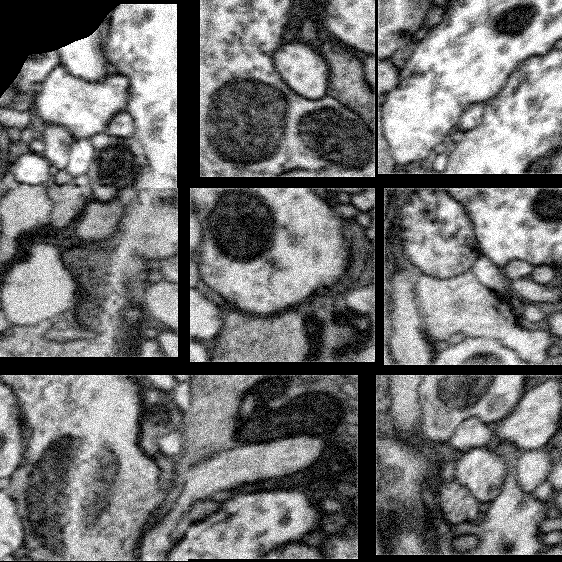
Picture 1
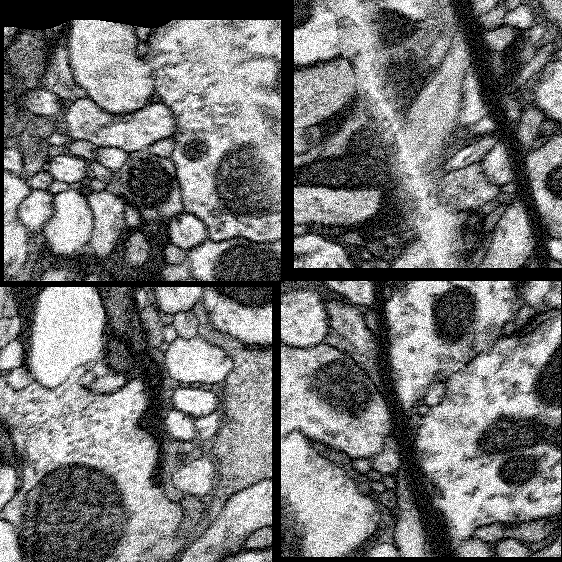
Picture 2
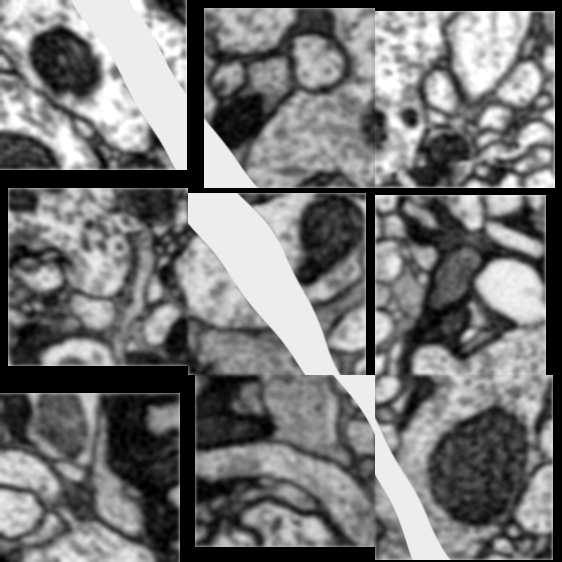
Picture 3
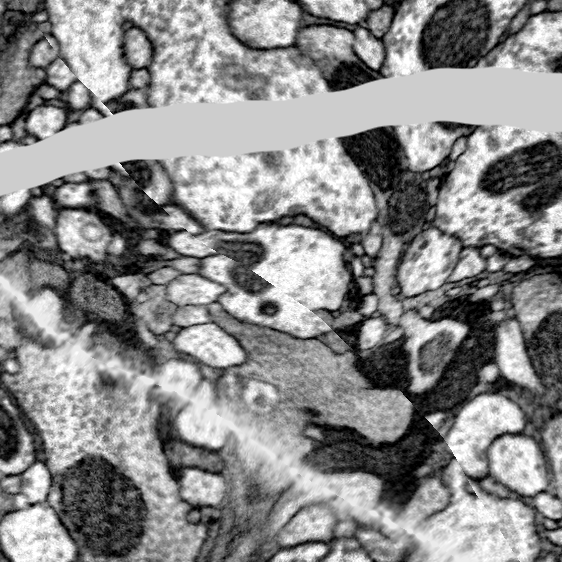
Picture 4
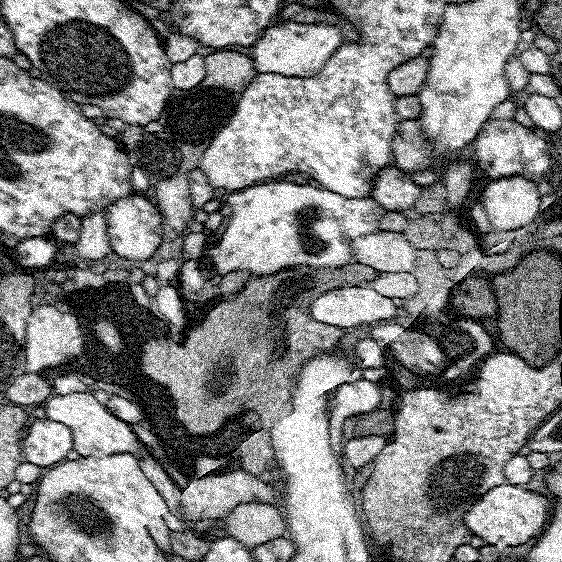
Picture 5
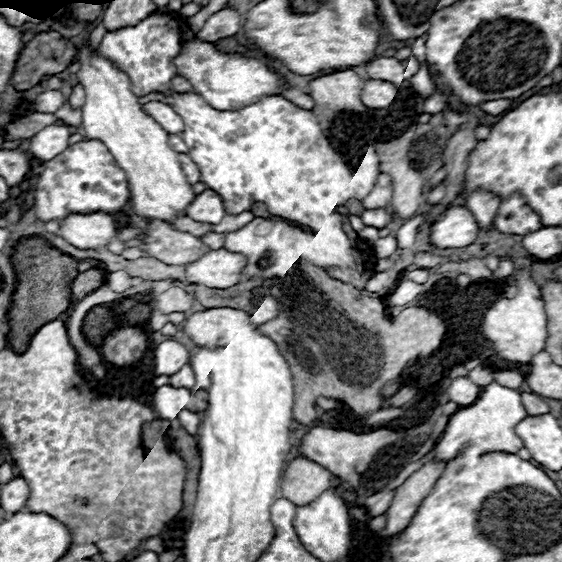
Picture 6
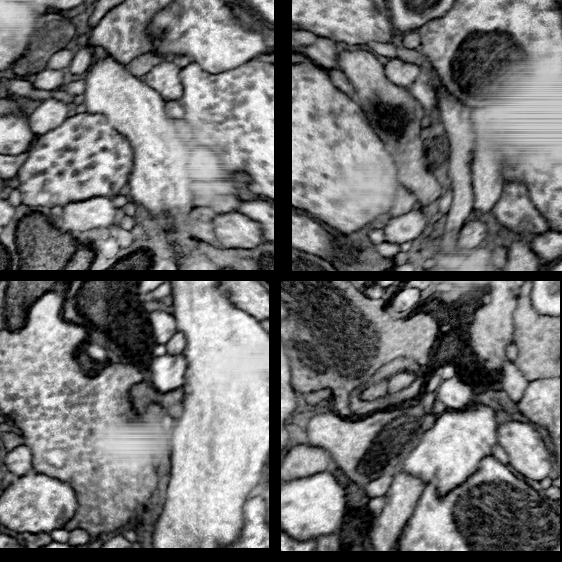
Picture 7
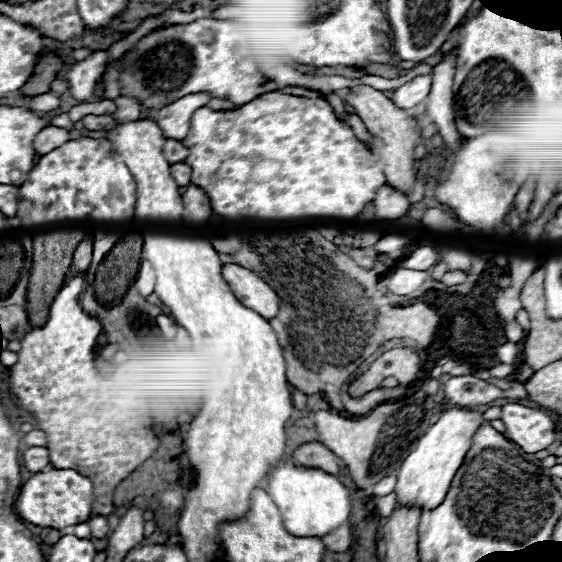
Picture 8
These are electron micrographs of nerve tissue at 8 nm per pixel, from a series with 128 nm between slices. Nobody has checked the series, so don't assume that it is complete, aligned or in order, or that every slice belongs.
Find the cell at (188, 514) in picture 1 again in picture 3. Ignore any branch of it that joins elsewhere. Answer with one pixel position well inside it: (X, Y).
(285, 493)

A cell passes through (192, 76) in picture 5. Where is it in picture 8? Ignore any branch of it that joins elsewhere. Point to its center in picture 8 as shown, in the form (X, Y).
(412, 93)

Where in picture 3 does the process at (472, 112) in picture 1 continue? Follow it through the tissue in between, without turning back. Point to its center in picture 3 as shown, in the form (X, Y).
(84, 129)

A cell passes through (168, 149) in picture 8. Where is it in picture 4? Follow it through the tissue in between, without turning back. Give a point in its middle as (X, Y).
(140, 78)

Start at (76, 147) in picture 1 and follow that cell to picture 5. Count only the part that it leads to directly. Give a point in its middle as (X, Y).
(517, 78)

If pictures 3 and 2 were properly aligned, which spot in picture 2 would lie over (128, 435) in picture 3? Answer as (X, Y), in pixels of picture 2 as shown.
(437, 86)

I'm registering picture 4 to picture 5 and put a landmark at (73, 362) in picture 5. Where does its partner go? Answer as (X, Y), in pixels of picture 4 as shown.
(474, 358)

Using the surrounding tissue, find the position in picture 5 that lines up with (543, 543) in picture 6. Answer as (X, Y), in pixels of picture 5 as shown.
(55, 532)

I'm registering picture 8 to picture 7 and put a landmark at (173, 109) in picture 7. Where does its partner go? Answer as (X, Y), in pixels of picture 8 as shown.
(174, 149)

